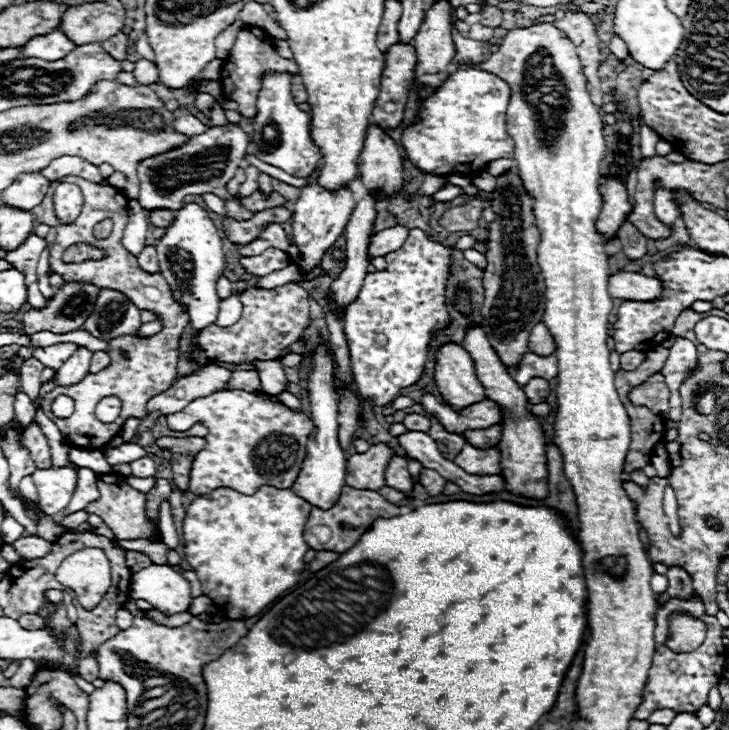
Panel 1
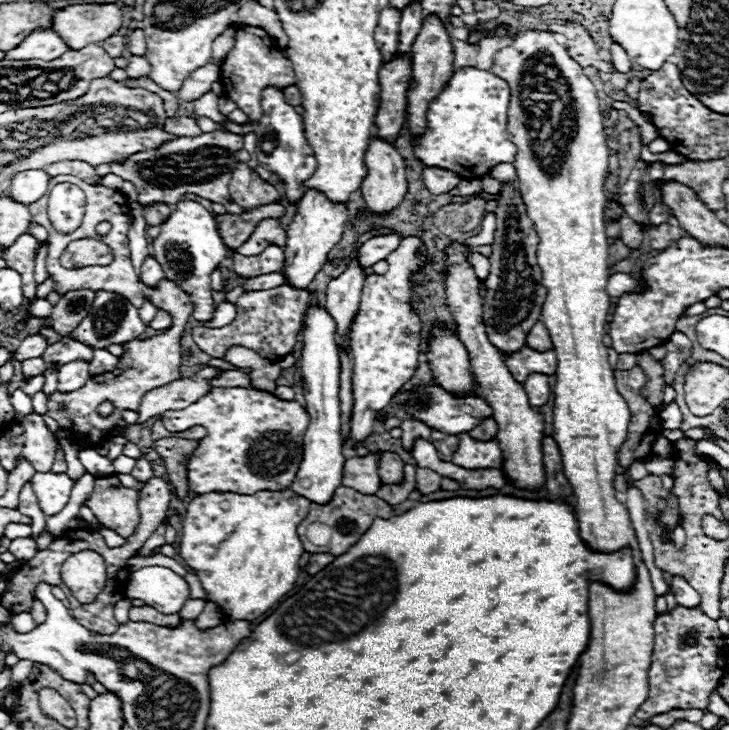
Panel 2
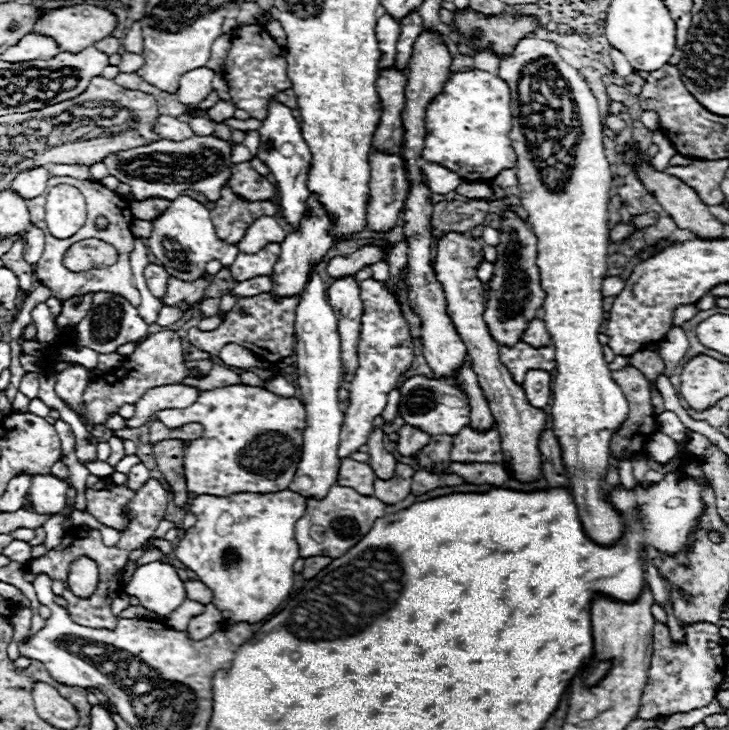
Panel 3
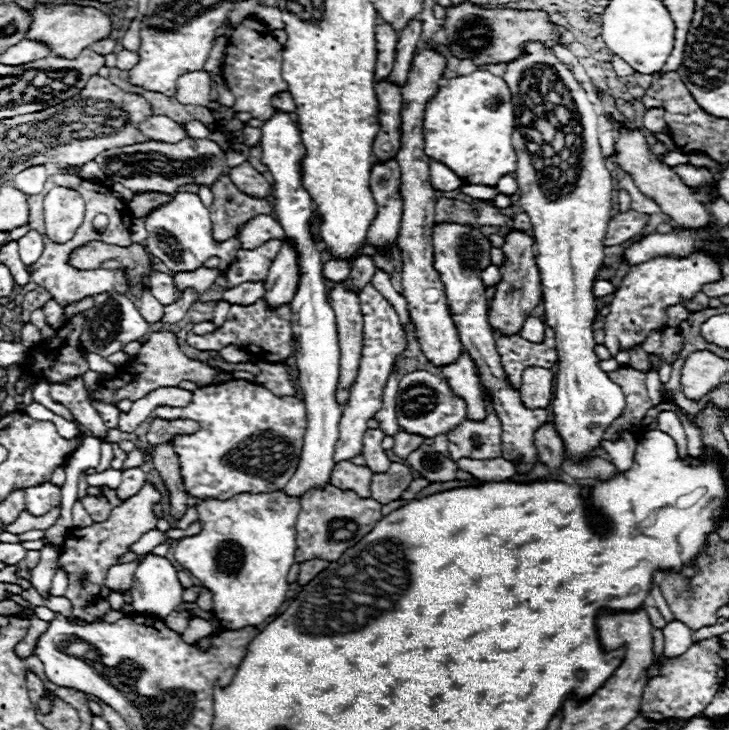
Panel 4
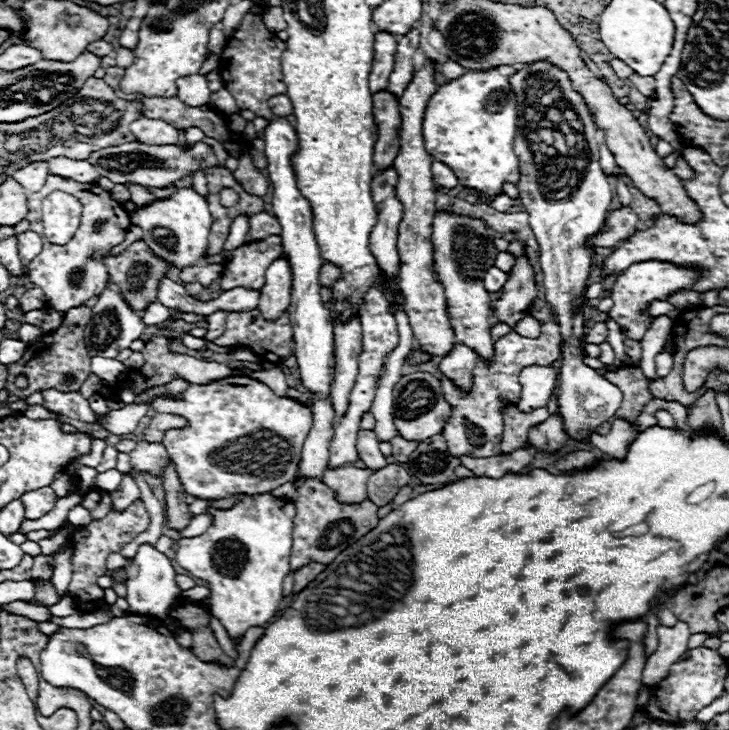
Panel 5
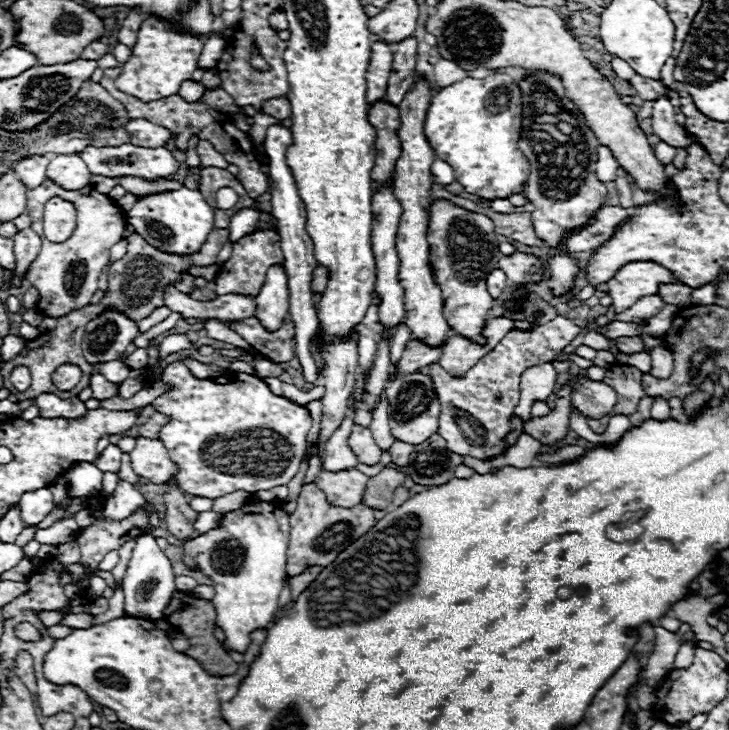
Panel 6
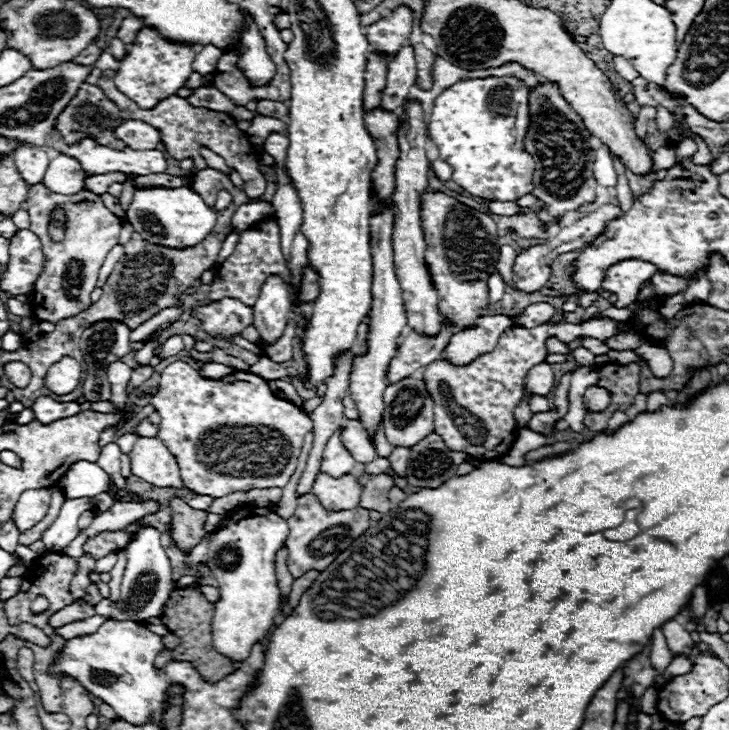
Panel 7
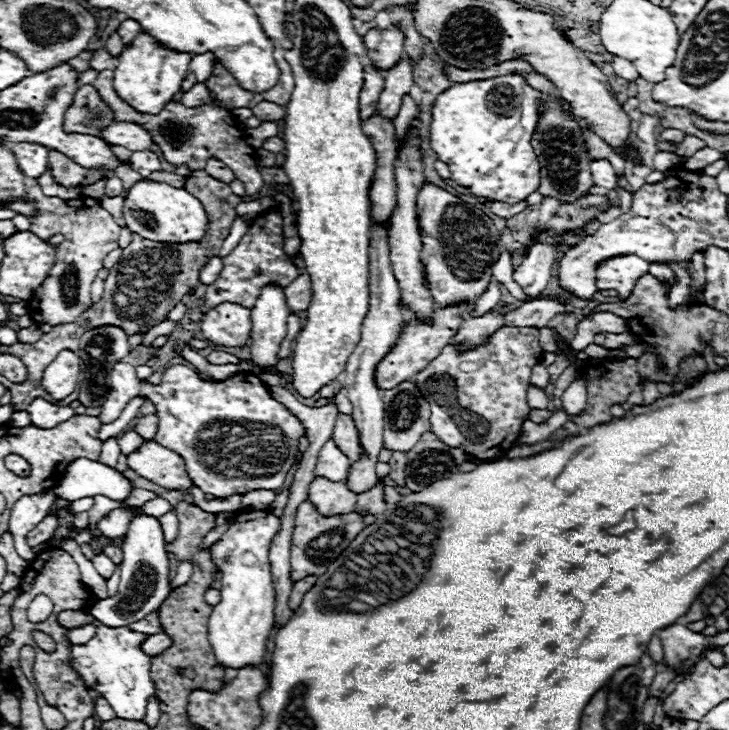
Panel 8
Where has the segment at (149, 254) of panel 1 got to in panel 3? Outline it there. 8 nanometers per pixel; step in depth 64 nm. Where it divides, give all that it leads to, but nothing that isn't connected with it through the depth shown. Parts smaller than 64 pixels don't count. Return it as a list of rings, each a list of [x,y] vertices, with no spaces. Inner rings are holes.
[[[148,264],[146,270],[144,270],[144,278],[146,278],[146,286],[148,290],[156,296],[156,298],[162,298],[164,292],[166,292],[166,282],[168,282],[168,274],[162,266],[158,264]]]

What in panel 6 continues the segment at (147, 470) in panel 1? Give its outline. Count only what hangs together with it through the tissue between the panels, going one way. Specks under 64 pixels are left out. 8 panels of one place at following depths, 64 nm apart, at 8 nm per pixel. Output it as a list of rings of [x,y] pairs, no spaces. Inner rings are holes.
[[[120,480],[114,494],[108,496],[108,502],[104,508],[104,518],[126,518],[136,508],[143,507],[145,502],[142,494],[130,482]]]

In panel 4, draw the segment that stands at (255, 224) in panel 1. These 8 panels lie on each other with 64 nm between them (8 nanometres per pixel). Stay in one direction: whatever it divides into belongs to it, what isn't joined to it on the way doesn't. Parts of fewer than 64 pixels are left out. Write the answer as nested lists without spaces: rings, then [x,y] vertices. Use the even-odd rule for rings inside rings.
[[[222,176],[214,184],[214,204],[210,206],[212,236],[224,242],[238,234],[238,230],[258,214],[272,214],[272,204],[268,200],[250,198],[242,194],[228,176]]]

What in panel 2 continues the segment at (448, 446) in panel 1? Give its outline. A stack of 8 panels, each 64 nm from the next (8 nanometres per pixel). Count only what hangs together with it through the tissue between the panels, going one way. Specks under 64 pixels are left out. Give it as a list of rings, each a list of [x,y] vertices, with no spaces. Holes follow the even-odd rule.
[[[432,430],[430,440],[434,442],[438,454],[444,452],[444,448],[448,448],[448,454],[452,454],[458,448],[458,436],[450,436],[450,434],[444,434],[444,432],[438,432],[438,430]]]

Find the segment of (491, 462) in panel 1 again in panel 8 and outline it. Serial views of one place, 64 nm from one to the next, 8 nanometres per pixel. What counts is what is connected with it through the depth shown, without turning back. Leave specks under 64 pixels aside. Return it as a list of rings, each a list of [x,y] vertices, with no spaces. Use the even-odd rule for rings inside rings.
[[[500,328],[488,346],[476,348],[468,354],[458,354],[448,344],[442,354],[430,362],[418,376],[416,384],[424,398],[430,402],[432,432],[448,446],[460,448],[480,460],[504,458],[518,440],[524,414],[530,412],[526,404],[528,378],[532,366],[536,366],[544,354],[540,348],[540,328]],[[452,382],[458,404],[452,404]],[[462,408],[482,416],[488,424],[488,434],[480,438],[480,432],[468,432],[468,418],[462,418]]]

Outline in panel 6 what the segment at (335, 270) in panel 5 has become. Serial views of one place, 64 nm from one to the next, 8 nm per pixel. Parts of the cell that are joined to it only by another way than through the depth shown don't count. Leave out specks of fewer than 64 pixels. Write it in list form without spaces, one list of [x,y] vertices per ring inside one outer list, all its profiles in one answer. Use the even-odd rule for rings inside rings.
[[[318,266],[314,270],[314,282],[312,282],[312,290],[314,292],[324,292],[326,284],[328,284],[328,278],[330,278],[330,270],[324,268],[324,266]]]

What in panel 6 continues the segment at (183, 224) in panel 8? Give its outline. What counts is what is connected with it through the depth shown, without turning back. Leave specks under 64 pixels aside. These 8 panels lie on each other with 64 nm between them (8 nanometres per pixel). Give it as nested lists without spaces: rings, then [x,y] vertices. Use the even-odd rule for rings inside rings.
[[[182,186],[180,190],[168,192],[168,194],[152,194],[134,204],[130,212],[126,212],[128,224],[134,226],[134,230],[156,250],[188,256],[196,254],[200,246],[206,242],[206,236],[212,230],[214,222],[214,210],[206,204],[204,196],[198,190],[190,190]],[[223,187],[217,192],[216,208],[223,210],[230,209],[234,206],[234,204],[236,204],[238,198],[239,196],[233,189],[229,187]]]

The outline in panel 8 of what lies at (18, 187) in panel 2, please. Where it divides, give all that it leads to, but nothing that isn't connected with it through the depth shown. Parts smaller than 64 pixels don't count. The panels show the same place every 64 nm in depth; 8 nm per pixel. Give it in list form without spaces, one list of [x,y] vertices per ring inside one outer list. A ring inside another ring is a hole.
[[[30,142],[12,144],[12,152],[16,156],[16,164],[24,172],[26,178],[40,178],[48,166],[48,148]]]

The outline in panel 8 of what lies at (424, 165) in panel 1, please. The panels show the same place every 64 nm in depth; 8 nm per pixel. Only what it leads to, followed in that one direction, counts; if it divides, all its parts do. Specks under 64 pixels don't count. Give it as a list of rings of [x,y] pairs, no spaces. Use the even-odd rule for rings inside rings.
[[[518,74],[472,80],[464,84],[456,82],[448,90],[438,94],[432,106],[430,144],[436,150],[438,158],[450,166],[452,180],[468,188],[474,196],[506,204],[522,202],[526,200],[526,196],[536,192],[540,186],[540,164],[530,146],[530,138],[538,124],[538,98],[542,98],[542,94],[528,86],[526,80]]]

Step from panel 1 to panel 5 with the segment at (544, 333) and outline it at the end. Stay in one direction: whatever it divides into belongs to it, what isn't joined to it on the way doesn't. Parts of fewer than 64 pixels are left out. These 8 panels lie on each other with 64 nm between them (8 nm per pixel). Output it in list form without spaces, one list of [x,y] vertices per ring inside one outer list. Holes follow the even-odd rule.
[[[526,316],[526,318],[522,318],[520,322],[518,322],[518,326],[514,328],[514,332],[518,332],[518,334],[528,334],[530,338],[534,338],[536,334],[540,334],[540,322],[536,320],[536,318],[532,318],[532,316]]]

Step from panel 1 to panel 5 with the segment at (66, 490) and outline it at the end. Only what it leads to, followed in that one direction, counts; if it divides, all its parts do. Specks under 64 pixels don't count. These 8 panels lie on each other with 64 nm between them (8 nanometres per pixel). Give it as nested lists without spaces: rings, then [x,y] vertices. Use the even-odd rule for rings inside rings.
[[[44,486],[40,490],[30,490],[22,494],[22,502],[26,506],[26,518],[36,520],[40,516],[44,516],[46,512],[50,512],[54,508],[54,502],[58,500],[56,492],[50,486]]]

